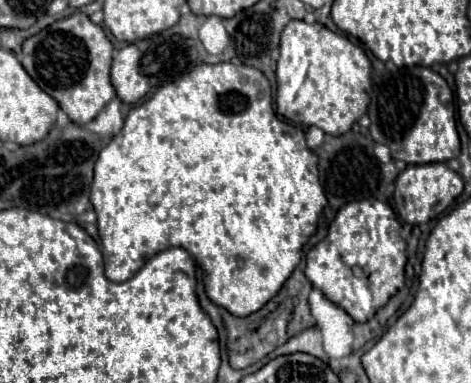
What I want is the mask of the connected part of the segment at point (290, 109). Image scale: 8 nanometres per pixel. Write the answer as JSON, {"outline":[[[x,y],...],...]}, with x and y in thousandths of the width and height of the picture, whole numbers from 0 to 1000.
{"outline":[[[622,50],[605,65],[597,86],[597,144],[588,159],[588,295],[609,316],[669,326],[699,352],[728,352],[745,337],[745,326],[779,295],[783,274],[783,232],[788,232],[788,164],[771,123],[745,112],[732,91],[715,91],[682,60],[648,60]]]}

